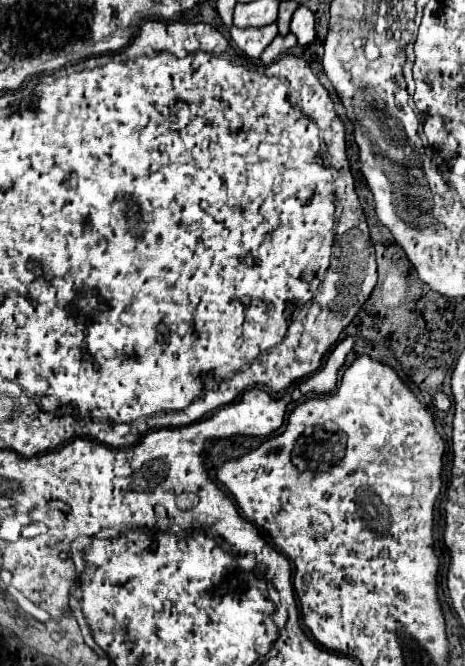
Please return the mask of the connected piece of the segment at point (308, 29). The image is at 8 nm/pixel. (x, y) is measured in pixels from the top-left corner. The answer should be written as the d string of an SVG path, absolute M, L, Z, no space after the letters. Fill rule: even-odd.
M299 5L295 9L293 19L291 19L291 31L295 33L299 45L307 45L307 43L313 41L313 37L315 37L315 17L305 5Z

